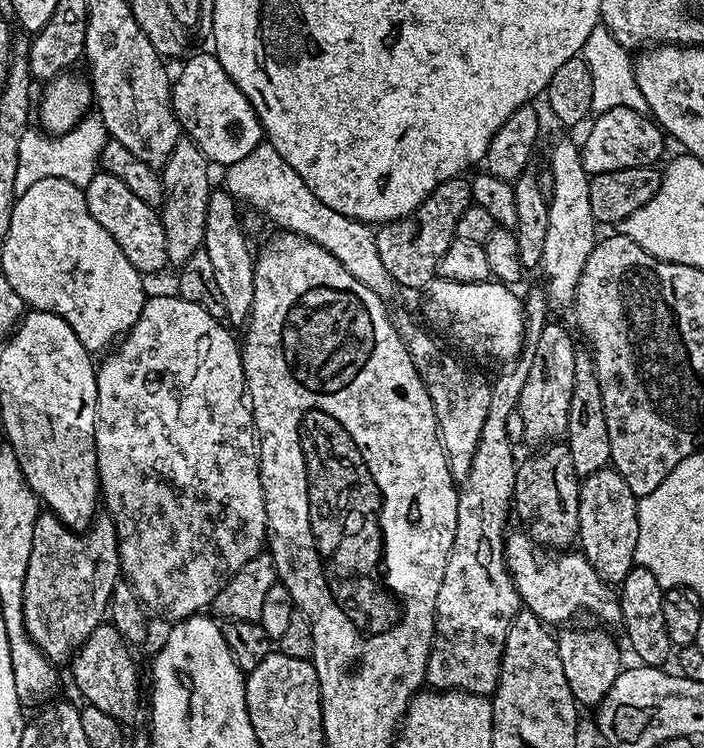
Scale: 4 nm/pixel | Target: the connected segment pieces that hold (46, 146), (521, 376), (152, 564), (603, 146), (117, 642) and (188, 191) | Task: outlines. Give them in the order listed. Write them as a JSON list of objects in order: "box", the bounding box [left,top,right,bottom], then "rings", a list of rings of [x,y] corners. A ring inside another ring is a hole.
[{"box":[14,114,109,194],"rings":[[[96,114],[85,116],[70,131],[60,136],[43,130],[29,130],[19,143],[18,174],[15,175],[14,190],[17,194],[30,190],[30,186],[42,178],[62,178],[81,186],[88,184],[100,168],[100,155],[109,139],[106,126]]]},{"box":[426,359,528,697],"rings":[[[527,359],[520,360],[516,368],[491,381],[490,406],[486,410],[486,423],[482,426],[478,446],[474,450],[474,462],[470,464],[468,477],[458,488],[460,497],[456,533],[446,562],[442,586],[438,586],[436,634],[432,641],[432,652],[428,656],[426,684],[432,690],[473,692],[475,696],[491,697],[496,691],[496,683],[500,681],[500,663],[510,622],[522,608],[520,595],[508,572],[508,564],[504,561],[504,541],[510,528],[508,512],[510,516],[514,508],[512,495],[518,467],[518,459],[516,460],[515,454],[512,453],[515,452],[514,446],[510,438],[506,438],[506,421],[512,412],[517,411],[522,398],[522,386],[526,386],[528,365]]]},{"box":[96,294,266,622],"rings":[[[179,294],[149,295],[142,306],[142,314],[138,314],[138,322],[134,322],[130,331],[124,333],[119,343],[103,357],[105,360],[99,361],[96,369],[96,469],[100,475],[103,507],[104,504],[108,507],[105,508],[107,515],[112,517],[118,534],[120,571],[123,579],[136,591],[136,596],[143,602],[145,609],[152,614],[161,612],[168,622],[182,622],[187,616],[193,615],[192,588],[204,588],[205,601],[212,601],[222,590],[222,586],[226,586],[228,579],[242,570],[242,566],[246,566],[246,562],[258,555],[266,544],[266,502],[260,481],[260,456],[254,450],[254,422],[246,395],[244,363],[240,357],[242,348],[237,337],[235,340],[227,330],[229,331],[221,321],[206,314],[202,306],[186,302]]]},{"box":[579,108,665,177],"rings":[[[616,108],[597,115],[591,124],[588,137],[579,145],[582,166],[590,177],[606,174],[610,170],[655,165],[656,159],[664,152],[665,133],[651,115]]]},{"box":[70,622,140,724],"rings":[[[105,622],[84,640],[70,662],[74,682],[83,699],[121,724],[132,721],[140,706],[140,674],[131,651],[133,649],[121,639],[120,632],[110,622]]]},{"box":[159,138,214,266],"rings":[[[181,138],[174,146],[170,158],[164,163],[164,206],[159,209],[160,221],[166,234],[166,254],[172,266],[185,264],[190,254],[204,247],[206,230],[206,206],[214,184],[208,177],[210,162],[202,154],[198,145],[187,138]]]}]

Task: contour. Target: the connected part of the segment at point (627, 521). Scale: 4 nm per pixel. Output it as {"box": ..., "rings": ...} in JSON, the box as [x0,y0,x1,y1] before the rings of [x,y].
{"box":[578,466,640,586],"rings":[[[611,466],[580,481],[578,548],[605,584],[619,586],[637,563],[640,547],[637,503],[638,498],[630,486],[626,486],[626,478],[622,478],[622,474],[618,474]]]}

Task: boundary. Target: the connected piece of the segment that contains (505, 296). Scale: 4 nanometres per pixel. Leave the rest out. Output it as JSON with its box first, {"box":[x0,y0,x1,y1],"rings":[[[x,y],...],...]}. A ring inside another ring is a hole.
{"box":[422,278,550,364],"rings":[[[437,278],[422,289],[422,320],[437,337],[445,341],[448,339],[447,343],[453,349],[461,348],[465,357],[508,364],[519,354],[524,340],[525,345],[536,344],[538,334],[542,334],[550,322],[550,303],[543,291],[530,293],[524,304],[512,292],[515,291],[509,285],[491,279],[482,282],[450,282]]]}

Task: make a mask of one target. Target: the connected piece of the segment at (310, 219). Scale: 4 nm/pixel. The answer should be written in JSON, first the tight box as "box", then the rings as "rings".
{"box":[223,142,397,298],"rings":[[[262,142],[250,150],[246,158],[227,165],[223,172],[226,191],[237,201],[244,203],[245,200],[258,211],[265,212],[277,224],[277,229],[305,236],[322,246],[322,250],[330,250],[330,254],[334,254],[334,258],[338,258],[338,262],[342,262],[358,282],[370,286],[374,294],[388,298],[392,291],[397,291],[396,280],[390,276],[390,270],[386,270],[384,253],[373,225],[346,218],[346,214],[330,210],[326,202],[318,202],[318,198],[314,198],[314,190],[302,182],[298,170],[294,170],[294,166],[290,166],[290,162],[286,162],[272,144]]]}

